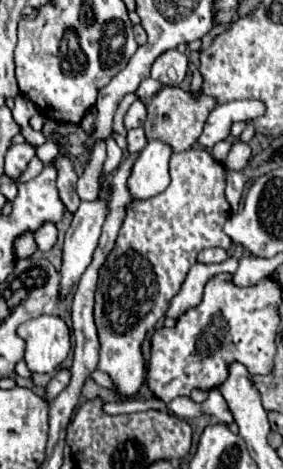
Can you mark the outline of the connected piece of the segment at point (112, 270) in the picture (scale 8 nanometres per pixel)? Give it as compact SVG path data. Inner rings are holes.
M192 147L182 153L174 153L170 157L170 177L172 183L166 191L156 197L144 201L132 201L126 211L126 219L120 227L114 249L110 251L106 265L100 269L100 281L96 289L94 303L94 319L100 337L100 363L98 369L108 373L114 383L114 393L120 399L128 399L136 395L144 383L146 363L140 351L140 345L150 329L164 317L164 311L170 299L178 293L188 269L196 263L196 255L206 247L230 247L230 237L222 233L222 225L230 217L230 205L224 197L226 187L226 171L224 165L218 163L206 149Z

